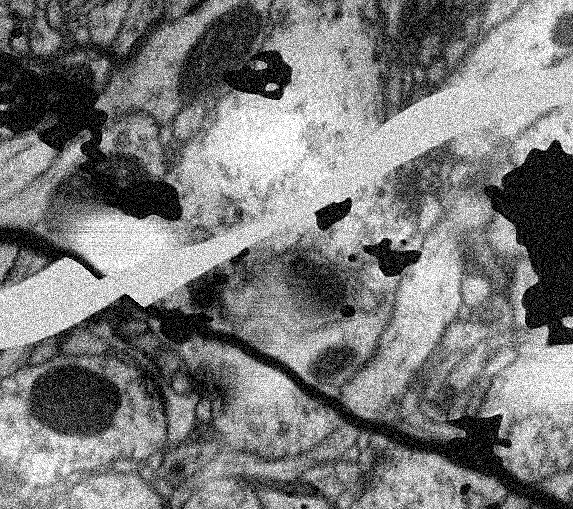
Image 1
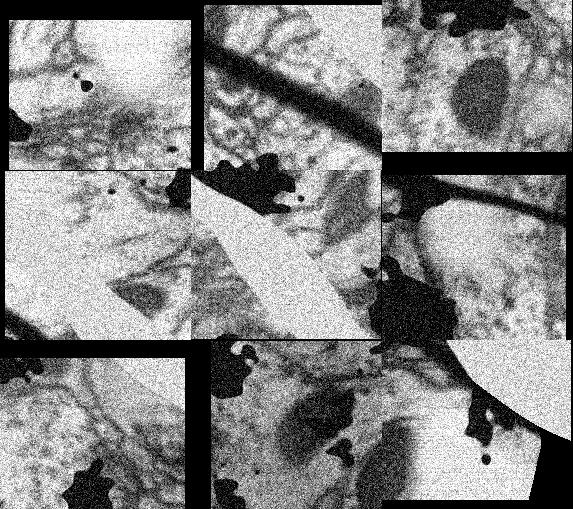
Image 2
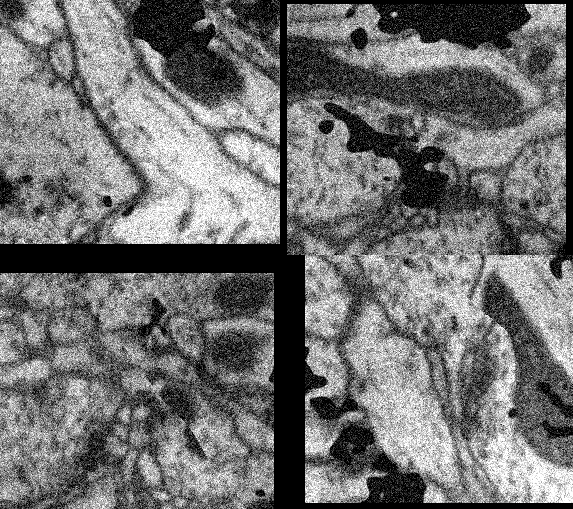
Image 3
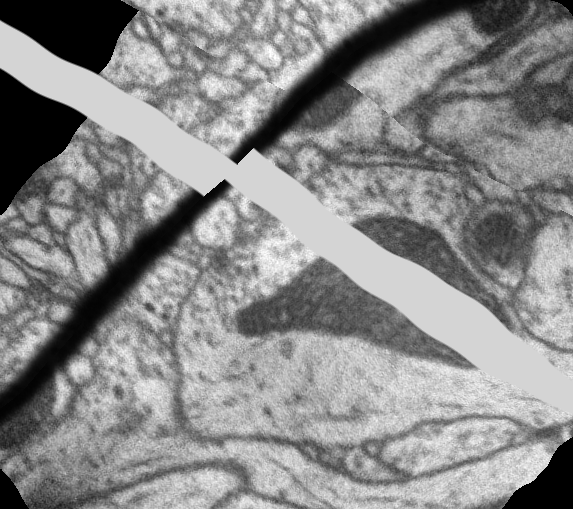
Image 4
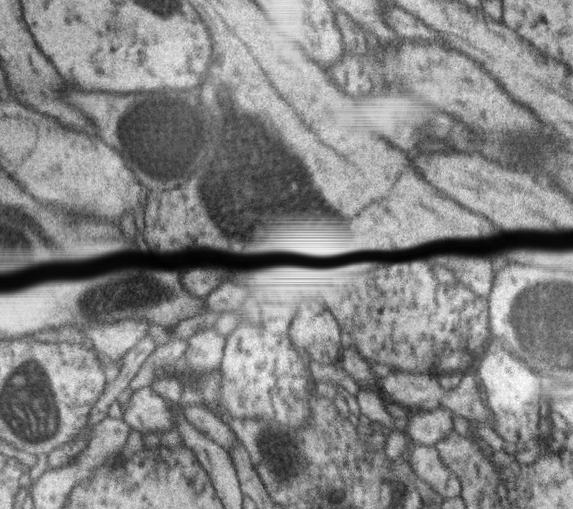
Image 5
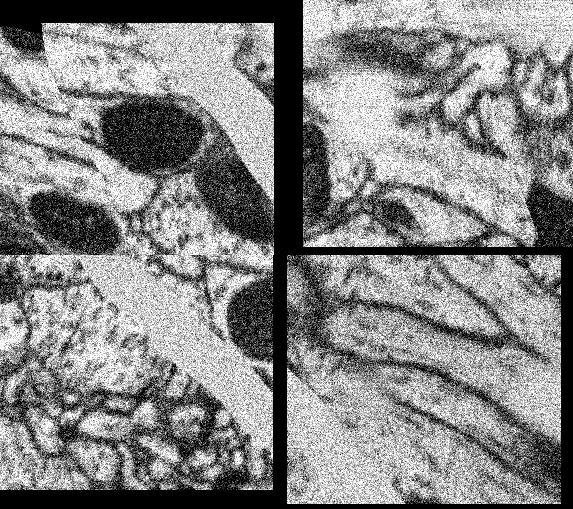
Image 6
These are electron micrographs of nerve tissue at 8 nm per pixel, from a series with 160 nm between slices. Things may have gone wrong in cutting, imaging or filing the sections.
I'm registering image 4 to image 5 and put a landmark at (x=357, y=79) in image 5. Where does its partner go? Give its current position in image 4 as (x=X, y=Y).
(x=375, y=456)

